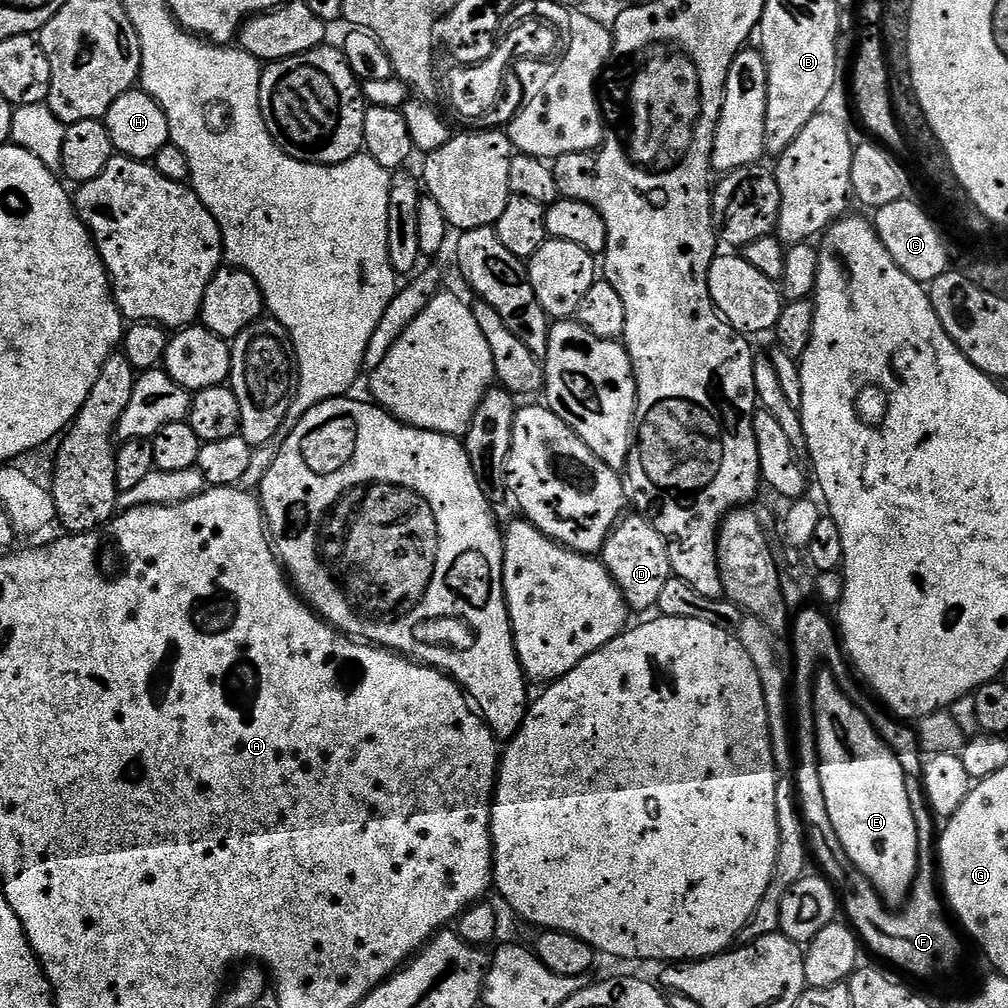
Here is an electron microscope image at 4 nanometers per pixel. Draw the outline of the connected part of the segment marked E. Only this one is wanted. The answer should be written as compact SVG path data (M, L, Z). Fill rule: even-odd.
M817 671L812 705L816 711L816 747L820 754L822 794L826 794L826 810L830 810L830 822L834 826L839 851L848 855L849 862L856 867L853 869L876 889L877 897L888 903L885 905L903 905L911 893L920 865L918 826L910 806L909 779L904 775L904 767L888 749L870 718L858 710L855 699L837 686L831 672Z

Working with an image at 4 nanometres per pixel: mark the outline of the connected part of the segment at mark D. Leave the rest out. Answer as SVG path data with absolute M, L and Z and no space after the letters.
M639 514L625 515L612 529L604 544L602 563L614 578L622 598L633 613L653 611L658 594L662 594L666 582L673 579L668 541L662 538L662 534L658 534L658 530L654 530L646 517Z

